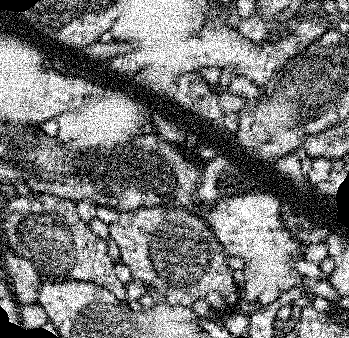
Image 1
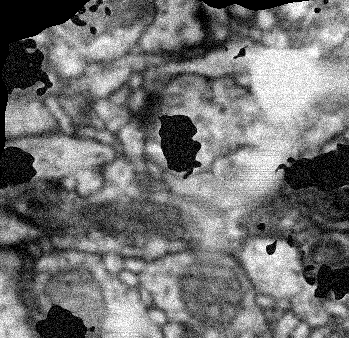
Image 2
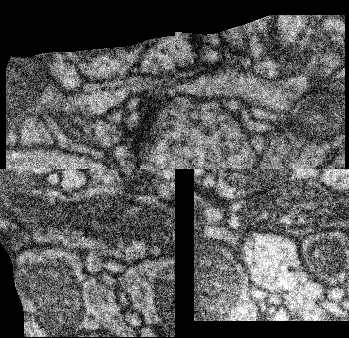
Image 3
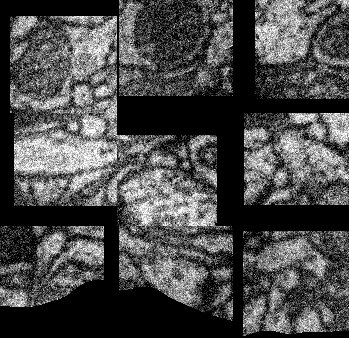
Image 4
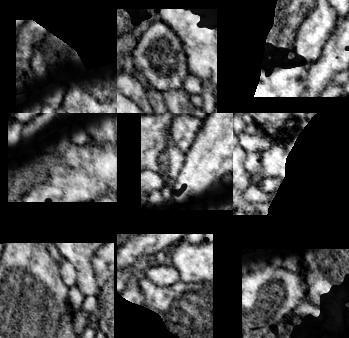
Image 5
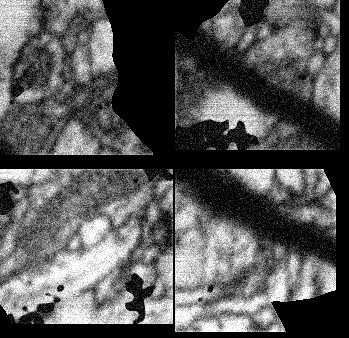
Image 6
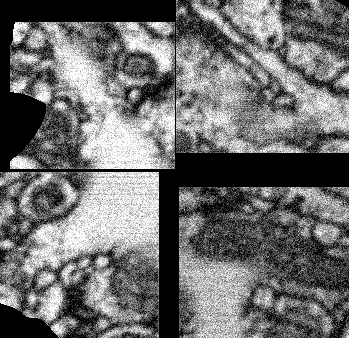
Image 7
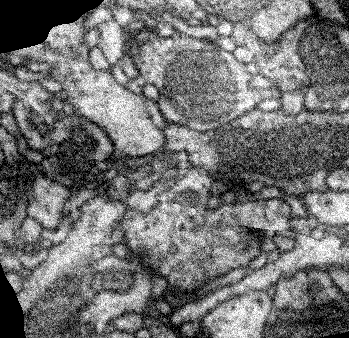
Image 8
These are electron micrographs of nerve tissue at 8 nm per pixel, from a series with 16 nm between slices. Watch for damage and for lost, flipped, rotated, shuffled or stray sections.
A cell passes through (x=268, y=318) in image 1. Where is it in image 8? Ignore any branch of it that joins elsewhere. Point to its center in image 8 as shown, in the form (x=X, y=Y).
(x=112, y=42)

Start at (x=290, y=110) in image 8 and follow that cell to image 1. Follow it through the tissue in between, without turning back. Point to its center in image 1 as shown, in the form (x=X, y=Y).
(x=86, y=209)

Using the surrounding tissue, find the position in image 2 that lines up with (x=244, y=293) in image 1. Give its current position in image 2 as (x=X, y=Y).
(x=277, y=332)

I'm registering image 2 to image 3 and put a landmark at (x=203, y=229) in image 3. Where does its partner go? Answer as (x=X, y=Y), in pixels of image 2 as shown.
(x=203, y=239)

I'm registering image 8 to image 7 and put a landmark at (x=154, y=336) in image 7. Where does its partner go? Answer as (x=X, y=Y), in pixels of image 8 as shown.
(x=218, y=30)

